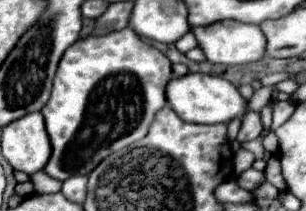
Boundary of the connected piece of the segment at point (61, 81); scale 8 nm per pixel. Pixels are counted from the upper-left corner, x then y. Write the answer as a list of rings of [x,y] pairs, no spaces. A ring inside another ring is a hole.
[[[130,27],[108,35],[78,39],[60,59],[50,101],[42,109],[46,131],[52,141],[52,157],[44,171],[60,181],[72,175],[88,175],[110,153],[140,141],[156,113],[166,105],[166,83],[172,79],[172,63],[156,47],[144,43]]]

